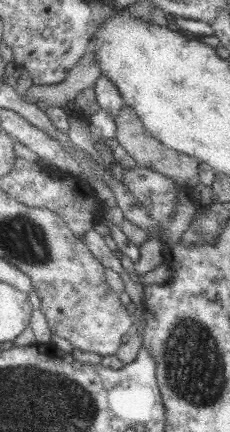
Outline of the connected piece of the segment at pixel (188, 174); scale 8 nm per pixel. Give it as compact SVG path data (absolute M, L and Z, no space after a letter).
M123 105L121 110L117 111L114 117L116 126L116 137L113 143L117 143L137 165L151 169L151 171L159 173L164 177L171 179L177 186L183 188L191 188L198 184L198 164L199 162L193 157L178 153L164 147L159 141L155 140L144 128L129 106Z

